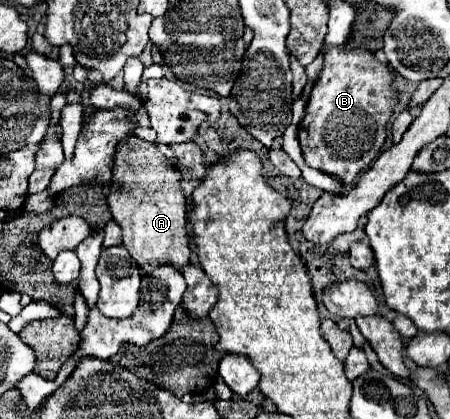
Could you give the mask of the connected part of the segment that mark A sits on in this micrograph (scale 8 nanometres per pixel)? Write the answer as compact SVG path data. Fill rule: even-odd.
M132 137L116 151L114 185L108 195L108 205L114 221L122 227L124 247L150 275L156 267L168 263L178 271L190 265L190 241L186 229L186 197L180 187L180 173L158 149L158 145Z

